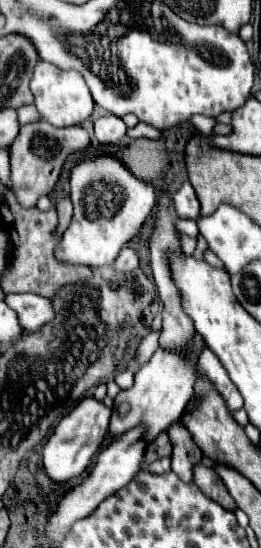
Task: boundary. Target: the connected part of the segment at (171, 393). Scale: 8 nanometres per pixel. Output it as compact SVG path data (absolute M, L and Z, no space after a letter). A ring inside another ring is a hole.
M157 349L153 357L135 373L135 385L127 391L121 391L115 397L113 405L113 415L109 423L109 437L117 439L125 431L133 427L143 427L145 429L145 441L153 441L161 431L165 431L181 413L185 411L189 399L193 397L193 381L195 381L195 371L189 361L185 361L183 355Z

